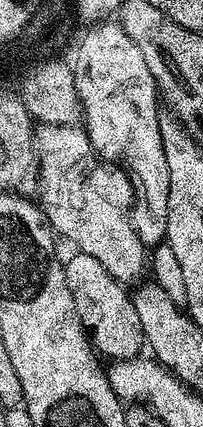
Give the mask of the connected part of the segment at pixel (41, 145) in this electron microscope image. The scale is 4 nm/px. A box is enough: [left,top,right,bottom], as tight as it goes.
[34,124,146,282]

